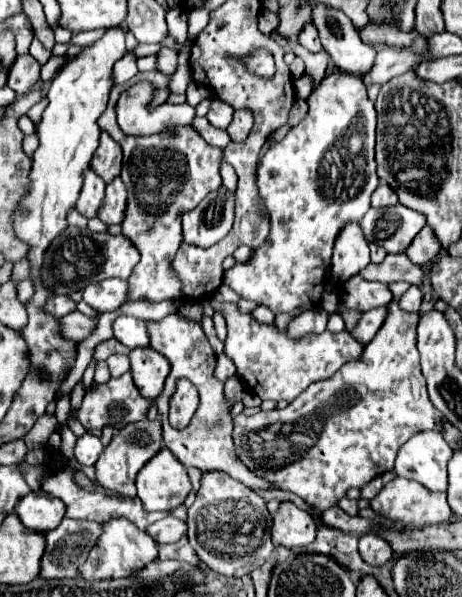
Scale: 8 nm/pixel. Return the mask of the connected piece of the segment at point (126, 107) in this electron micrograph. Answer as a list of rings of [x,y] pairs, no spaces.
[[[137,83],[129,91],[121,93],[117,101],[117,123],[127,135],[153,135],[167,129],[187,125],[195,117],[195,107],[189,103],[163,103],[153,111],[147,111],[153,87]]]

